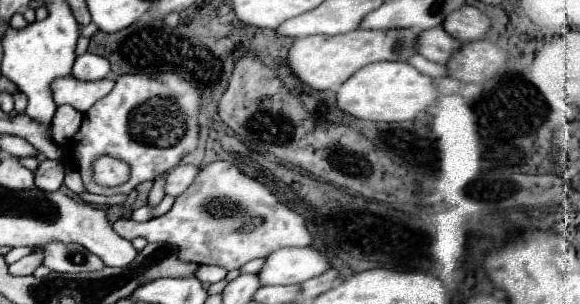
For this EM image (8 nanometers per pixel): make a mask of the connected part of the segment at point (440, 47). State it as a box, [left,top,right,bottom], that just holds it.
[419,28,461,64]

